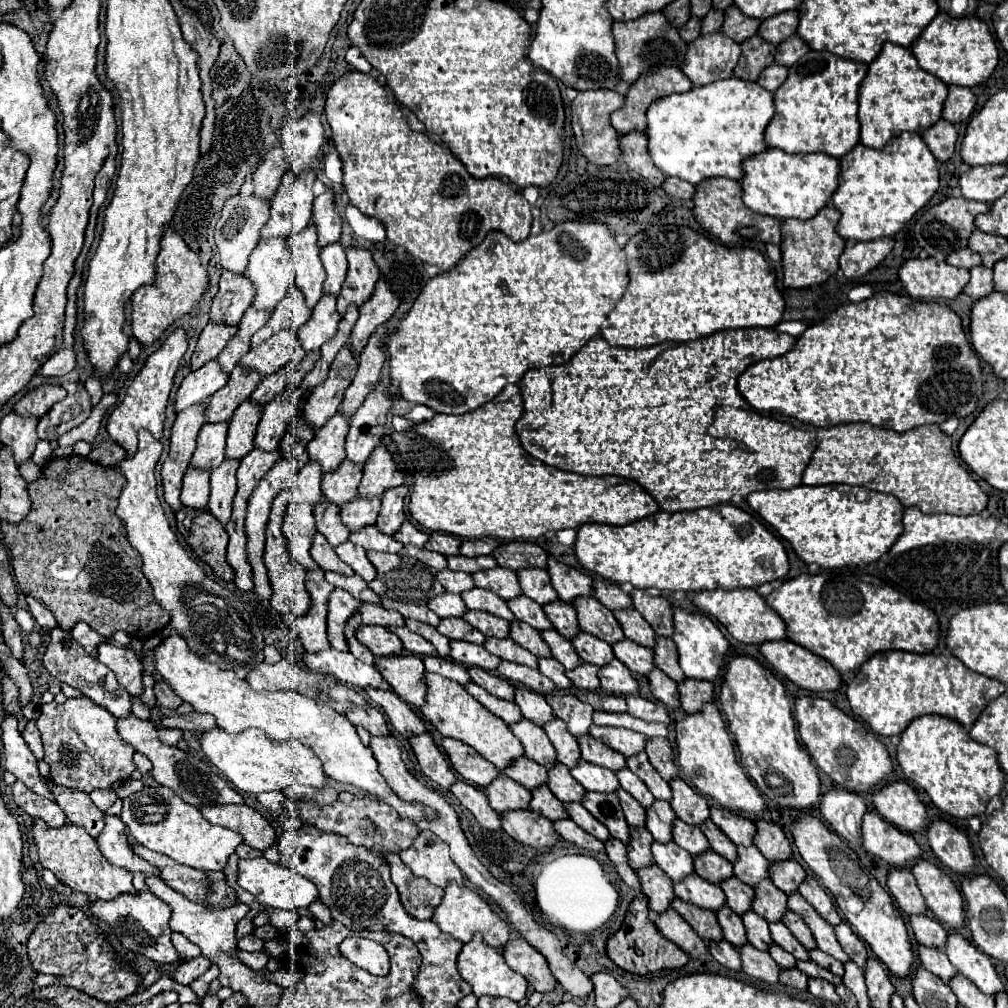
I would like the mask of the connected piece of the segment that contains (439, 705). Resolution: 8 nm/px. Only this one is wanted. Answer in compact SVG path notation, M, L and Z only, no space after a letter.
M427 672L425 686L427 686L425 704L419 710L441 732L441 736L449 736L449 738L469 744L481 756L485 756L491 764L495 764L499 768L499 772L503 772L505 766L509 766L509 762L513 762L513 758L523 756L521 742L517 742L517 738L509 730L509 726L501 718L493 716L471 694L467 694L467 690L461 684L455 684L453 680L447 680L437 674Z

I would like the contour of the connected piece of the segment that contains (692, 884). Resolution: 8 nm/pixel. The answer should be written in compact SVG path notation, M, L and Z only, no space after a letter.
M697 874L685 876L681 882L675 882L673 888L675 888L677 898L691 902L695 906L713 910L713 912L717 910L717 906L725 904L725 894L723 894L721 886L707 882Z

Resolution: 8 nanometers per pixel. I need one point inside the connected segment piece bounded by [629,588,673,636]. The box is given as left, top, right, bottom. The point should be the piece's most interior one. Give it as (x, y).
(657, 611)

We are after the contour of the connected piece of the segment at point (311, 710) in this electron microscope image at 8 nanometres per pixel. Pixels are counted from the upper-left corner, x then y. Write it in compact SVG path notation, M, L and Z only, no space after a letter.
M179 634L167 636L153 650L153 654L155 654L155 668L169 682L173 692L185 702L189 702L197 712L213 714L217 726L223 728L225 732L239 734L247 728L261 728L271 740L299 740L315 752L329 778L355 786L361 792L373 794L375 798L387 802L401 816L407 816L415 824L423 818L433 816L433 810L425 810L415 802L403 802L397 798L397 794L393 794L387 780L381 776L371 750L361 744L355 726L329 706L321 706L313 698L301 696L299 692L293 690L255 692L251 690L247 680L237 678L237 674L233 672L221 672L217 664L207 662L205 658L189 650L185 638L181 638Z

